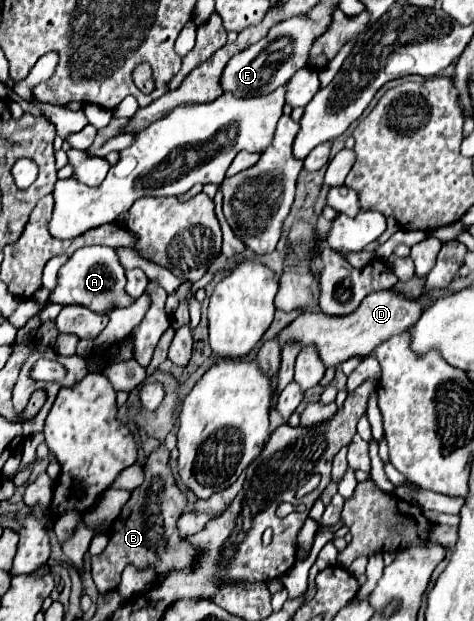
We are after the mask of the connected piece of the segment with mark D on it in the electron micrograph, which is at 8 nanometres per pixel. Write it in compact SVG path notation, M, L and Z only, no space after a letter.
M393 288L391 290L379 290L379 292L373 292L369 294L361 306L349 314L349 316L341 316L341 318L333 318L333 316L327 316L327 314L321 314L321 312L309 312L305 310L295 322L291 322L277 338L283 342L301 342L301 346L309 346L309 344L315 344L317 350L319 350L319 356L323 360L323 364L329 368L329 366L337 366L353 356L371 356L371 352L381 344L385 342L387 338L391 338L393 334L399 334L399 332L407 332L411 326L415 326L415 322L419 320L421 312L425 310L425 306L429 304L431 300L415 300L415 298L409 298L401 292L395 292Z

